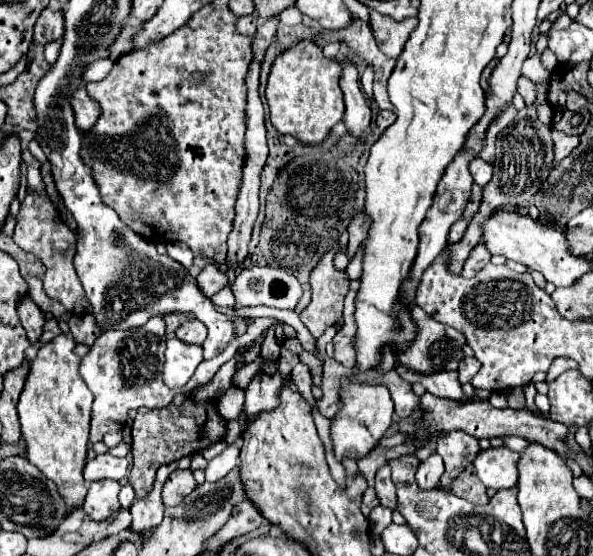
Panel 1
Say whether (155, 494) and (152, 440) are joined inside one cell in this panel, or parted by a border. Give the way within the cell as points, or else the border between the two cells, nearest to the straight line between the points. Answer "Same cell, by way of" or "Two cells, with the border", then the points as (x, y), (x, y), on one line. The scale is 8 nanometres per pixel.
Two cells, with the border (136, 499), (144, 498), (153, 489), (156, 480), (157, 470), (161, 466), (180, 460), (185, 456), (189, 456)

